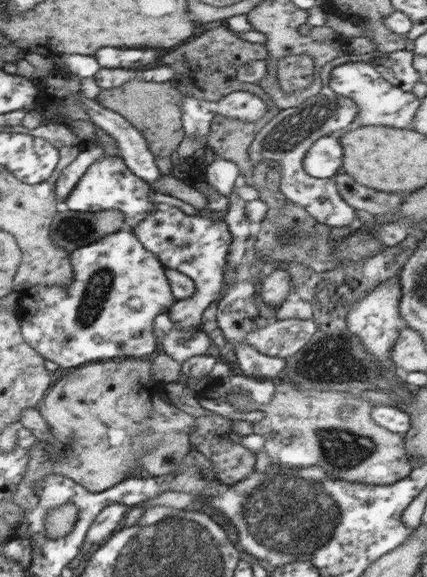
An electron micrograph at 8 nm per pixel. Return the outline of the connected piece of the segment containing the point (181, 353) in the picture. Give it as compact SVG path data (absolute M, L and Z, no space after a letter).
M178 328L168 329L167 335L160 340L162 349L178 363L184 363L190 357L207 356L211 339L206 333L189 333Z

